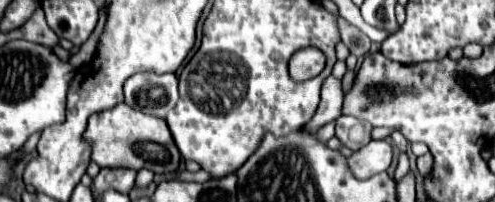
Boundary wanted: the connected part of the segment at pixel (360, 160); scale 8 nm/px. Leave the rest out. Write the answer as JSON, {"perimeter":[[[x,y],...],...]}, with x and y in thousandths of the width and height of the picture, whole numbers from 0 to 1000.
{"perimeter":[[[749,693],[729,743],[713,752],[705,782],[705,832],[713,861],[729,891],[749,881],[754,861],[766,861],[790,822],[794,792],[794,723],[782,693]]]}

